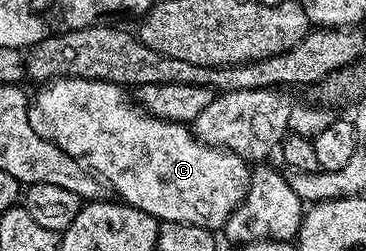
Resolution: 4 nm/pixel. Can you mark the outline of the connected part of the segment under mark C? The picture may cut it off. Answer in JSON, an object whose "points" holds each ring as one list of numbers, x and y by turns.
{"points":[[68,75,43,83,39,88,42,89,32,96,32,107,29,109,30,123,39,136,54,144,65,156,77,161,99,181,107,185,110,183,118,191,119,201,144,210,160,222,180,222,222,230,234,207,246,196,246,187,250,184,247,161,234,152,206,144,185,124,161,120,137,103,125,104,122,99,127,89,123,85]]}

